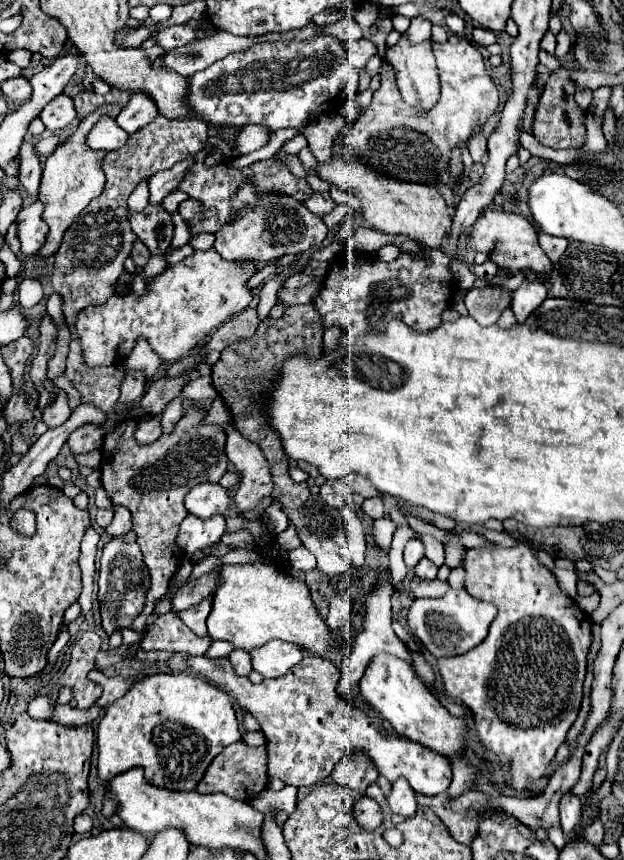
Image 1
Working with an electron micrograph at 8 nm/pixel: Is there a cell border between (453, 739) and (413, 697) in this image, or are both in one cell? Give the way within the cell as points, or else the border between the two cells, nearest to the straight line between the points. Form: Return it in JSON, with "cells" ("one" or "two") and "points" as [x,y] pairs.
{"cells":"one","points":[[444,725]]}

